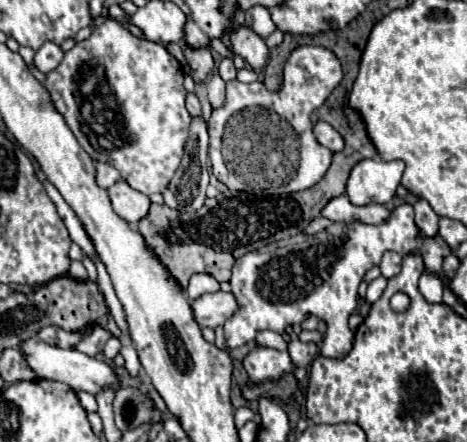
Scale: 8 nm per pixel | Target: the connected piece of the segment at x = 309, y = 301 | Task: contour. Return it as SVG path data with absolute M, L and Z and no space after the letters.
M405 202L393 208L389 220L383 224L335 222L315 236L297 234L239 258L231 276L231 292L235 294L239 308L225 322L227 346L251 346L257 332L273 330L281 334L285 326L299 324L307 314L311 314L327 322L327 337L320 344L320 354L327 358L345 358L351 352L355 338L347 320L357 308L357 288L365 272L377 266L387 250L397 254L411 254L419 250L425 262L425 274L418 283L419 292L427 302L441 304L443 284L437 276L429 276L429 272L441 272L441 264L445 256L451 254L451 248L439 234L423 236L415 224L413 206Z

